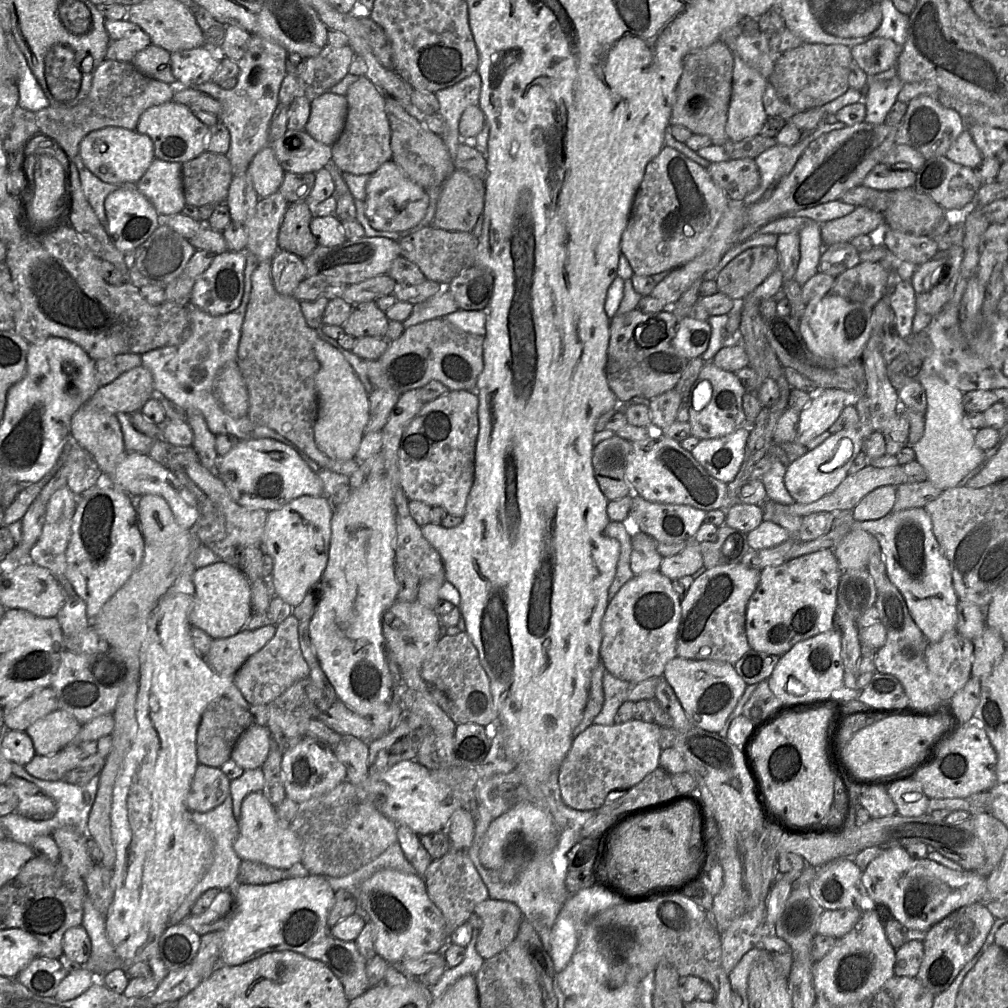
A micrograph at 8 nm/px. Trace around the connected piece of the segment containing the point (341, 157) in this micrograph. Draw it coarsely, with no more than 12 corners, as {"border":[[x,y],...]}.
{"border":[[366,76],[347,91],[332,146],[344,173],[371,175],[392,160],[387,95]]}

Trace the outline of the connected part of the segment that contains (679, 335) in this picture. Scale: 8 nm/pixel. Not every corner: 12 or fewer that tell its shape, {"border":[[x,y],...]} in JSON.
{"border":[[689,316],[678,321],[672,340],[687,359],[707,350],[708,321]]}

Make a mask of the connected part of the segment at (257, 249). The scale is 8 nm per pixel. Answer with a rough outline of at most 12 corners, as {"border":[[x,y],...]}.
{"border":[[279,190],[261,198],[244,223],[247,250],[259,261],[280,250],[288,205]]}

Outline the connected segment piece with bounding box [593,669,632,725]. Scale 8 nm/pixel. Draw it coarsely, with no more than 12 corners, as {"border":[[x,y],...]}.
{"border":[[605,669],[604,702],[593,722],[614,724],[631,683]]}

